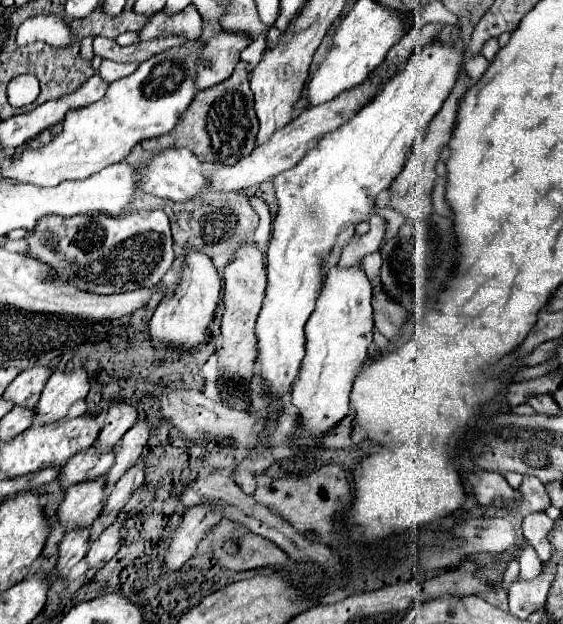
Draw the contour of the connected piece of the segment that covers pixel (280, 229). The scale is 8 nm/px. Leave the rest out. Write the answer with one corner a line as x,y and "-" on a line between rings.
435,40
415,50
409,62
405,64
405,68
399,70
383,86
383,90
377,92
377,96
369,104
365,104
345,124
325,134
317,142
317,146
311,148
311,152
307,152
307,156
303,156
303,160
295,168
281,172
275,178
279,212
273,220
273,232
267,248
265,272
269,280
265,288
265,300
255,322
255,336
257,336
255,370
261,378
263,396
269,398
269,410
265,414
267,420
275,420
283,412
285,408
283,400
291,392
291,384
299,374
299,364
305,352
303,326
315,308
315,300
319,296
325,270
339,260
341,248
355,234
355,224
369,220
375,208
375,196
381,190
387,190
395,180
395,176
403,170
407,156
411,152
411,146
423,138
429,120
433,120
433,116
441,110
443,102
451,94
457,82
461,64
463,64
463,50
457,44
445,44

